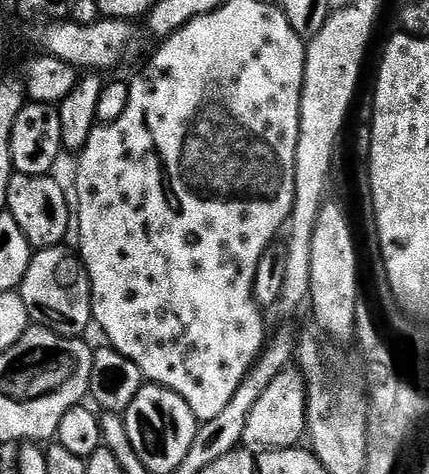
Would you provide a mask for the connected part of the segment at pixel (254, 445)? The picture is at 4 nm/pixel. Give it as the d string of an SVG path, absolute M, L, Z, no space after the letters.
M298 368L283 370L252 408L244 430L242 449L255 454L293 450L302 443L299 442L302 438L304 441L307 437L307 380Z

